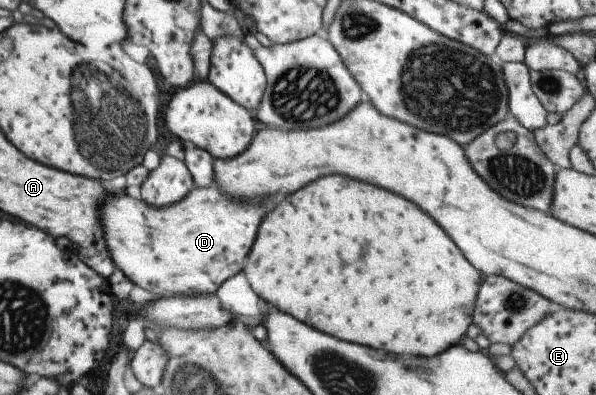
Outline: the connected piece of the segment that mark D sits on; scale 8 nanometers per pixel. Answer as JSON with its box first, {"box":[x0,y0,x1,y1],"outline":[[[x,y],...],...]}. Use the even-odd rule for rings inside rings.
{"box":[99,187,265,297],"outline":[[[199,187],[191,188],[172,205],[154,207],[126,192],[112,194],[99,206],[99,220],[111,260],[133,284],[153,294],[171,292],[184,297],[215,292],[219,284],[243,268],[257,232],[259,216],[265,210],[261,204],[239,204],[240,199],[231,202],[227,198],[217,187]]]}

